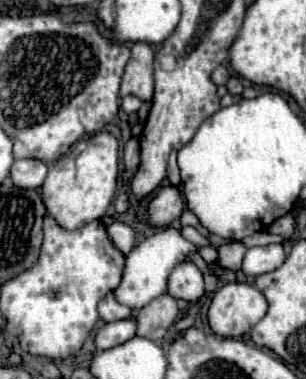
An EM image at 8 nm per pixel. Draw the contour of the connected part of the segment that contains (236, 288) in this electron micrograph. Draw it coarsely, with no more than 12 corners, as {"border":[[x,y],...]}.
{"border":[[231,282],[213,294],[207,320],[239,340],[265,312],[255,286]]}

